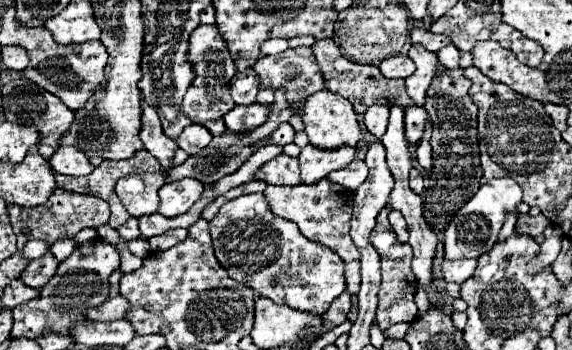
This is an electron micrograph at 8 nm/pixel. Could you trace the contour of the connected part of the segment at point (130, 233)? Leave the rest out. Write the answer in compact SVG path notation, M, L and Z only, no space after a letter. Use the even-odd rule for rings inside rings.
M130 218L126 224L122 224L118 228L118 234L124 242L130 242L130 240L136 240L140 236L140 230L138 230L138 218Z

